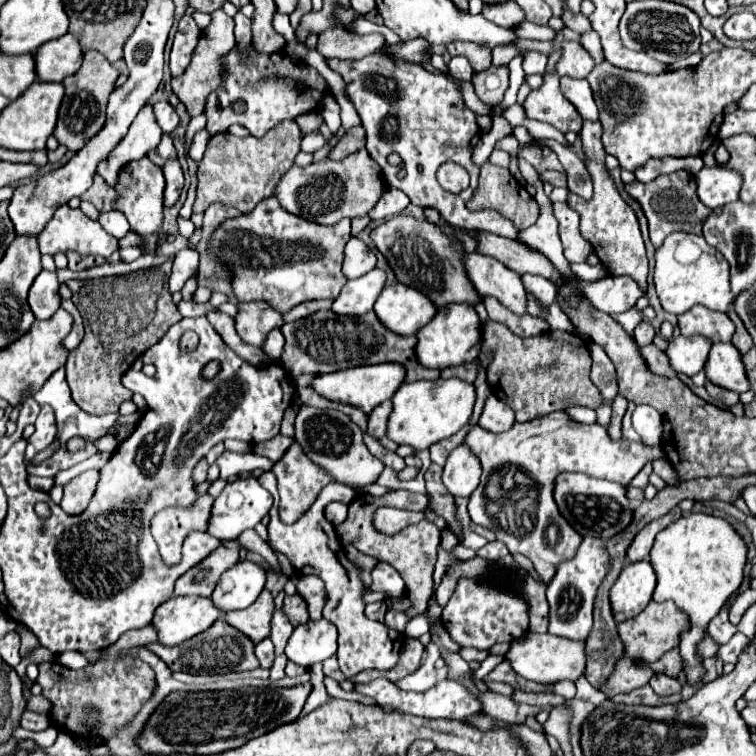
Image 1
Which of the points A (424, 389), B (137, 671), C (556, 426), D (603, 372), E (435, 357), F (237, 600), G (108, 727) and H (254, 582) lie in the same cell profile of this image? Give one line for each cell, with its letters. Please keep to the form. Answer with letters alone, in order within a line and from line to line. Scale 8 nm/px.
A
B G
C
D
E
F H

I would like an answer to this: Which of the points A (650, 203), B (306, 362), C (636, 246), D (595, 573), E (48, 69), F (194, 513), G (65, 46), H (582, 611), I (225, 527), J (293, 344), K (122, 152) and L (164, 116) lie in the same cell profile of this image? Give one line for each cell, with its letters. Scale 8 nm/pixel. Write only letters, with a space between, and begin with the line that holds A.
A
B J
C
D H
E G
F
I
K
L

